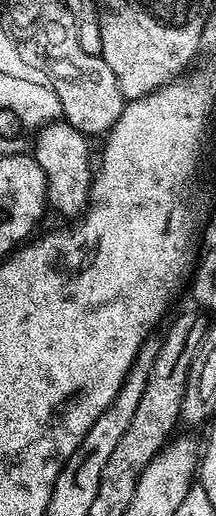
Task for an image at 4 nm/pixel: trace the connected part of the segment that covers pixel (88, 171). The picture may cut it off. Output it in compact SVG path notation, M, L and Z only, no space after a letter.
M63 121L45 123L35 135L34 158L48 179L48 207L60 215L65 215L65 220L75 220L87 211L88 198L92 192L94 155L92 159L92 151L88 148L89 136Z

